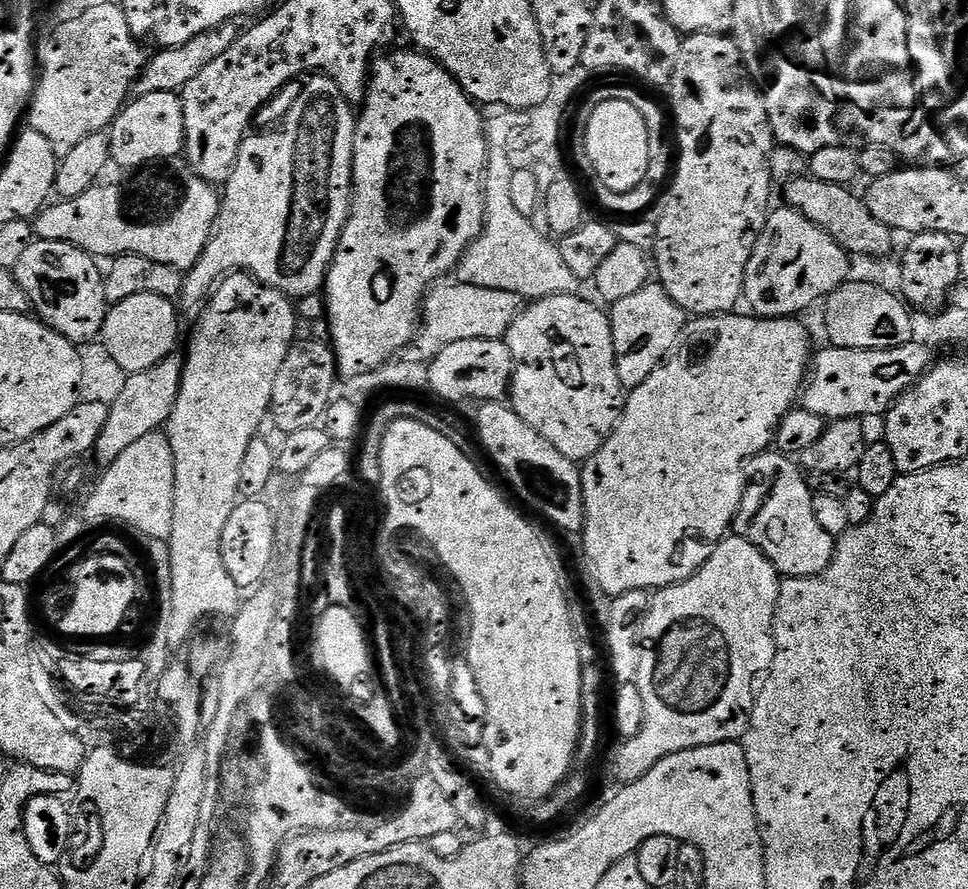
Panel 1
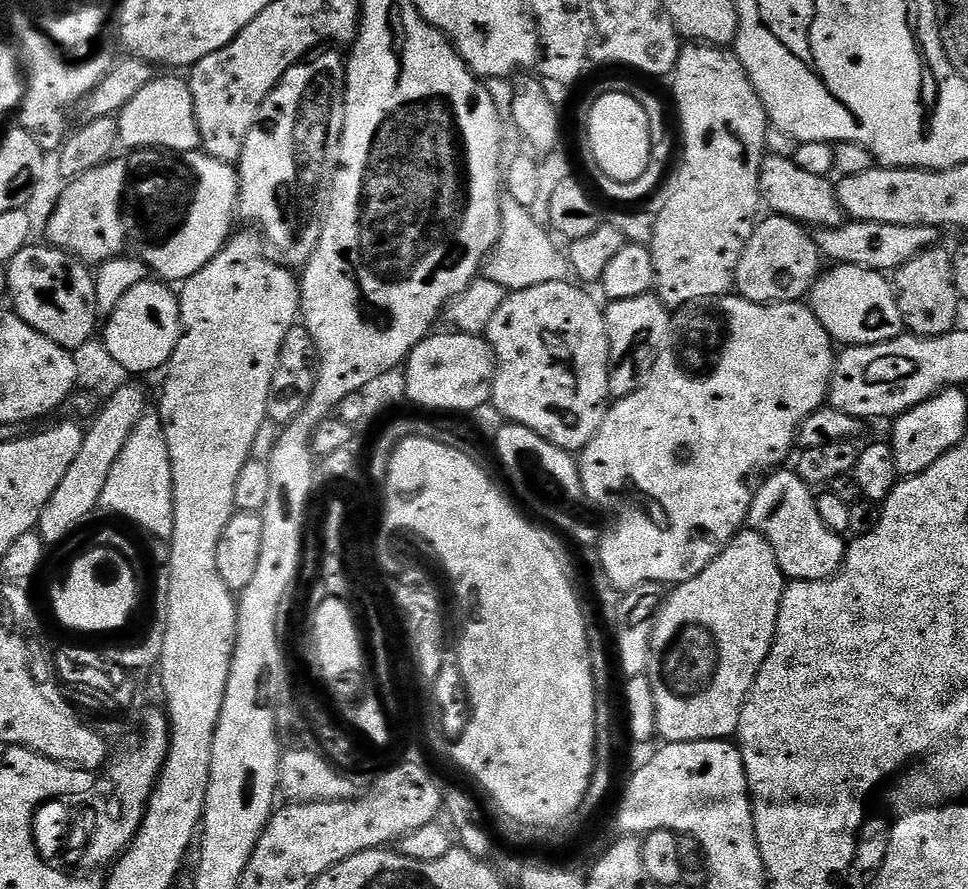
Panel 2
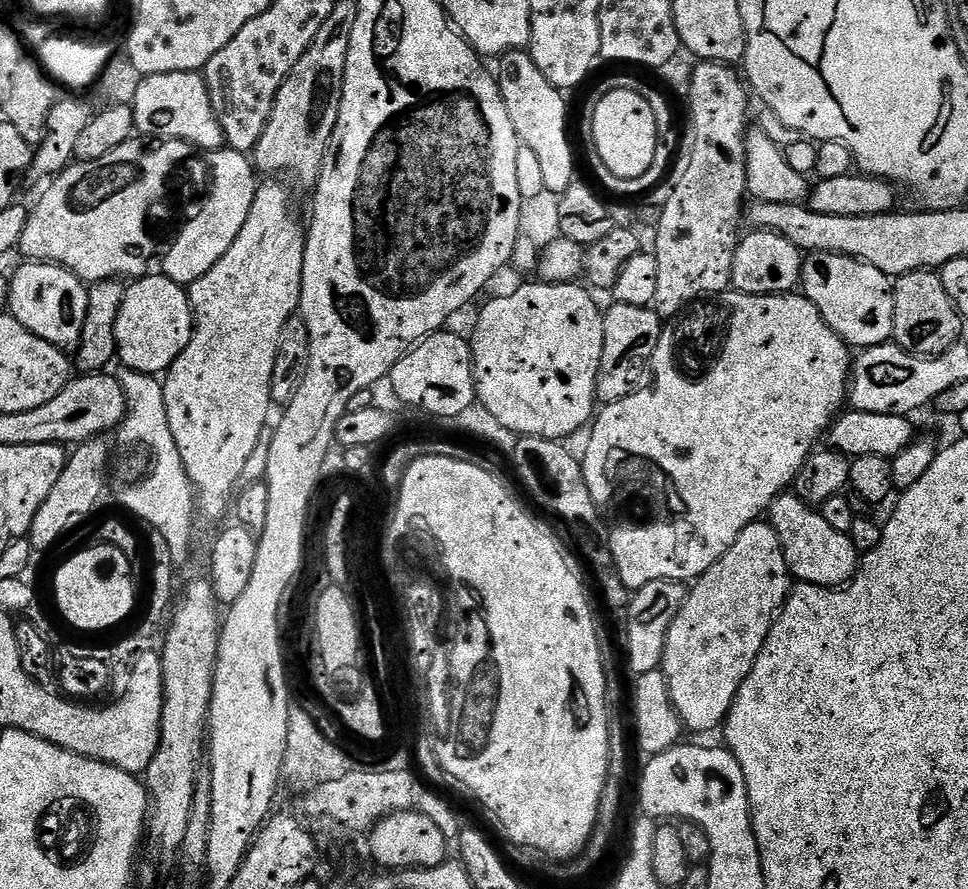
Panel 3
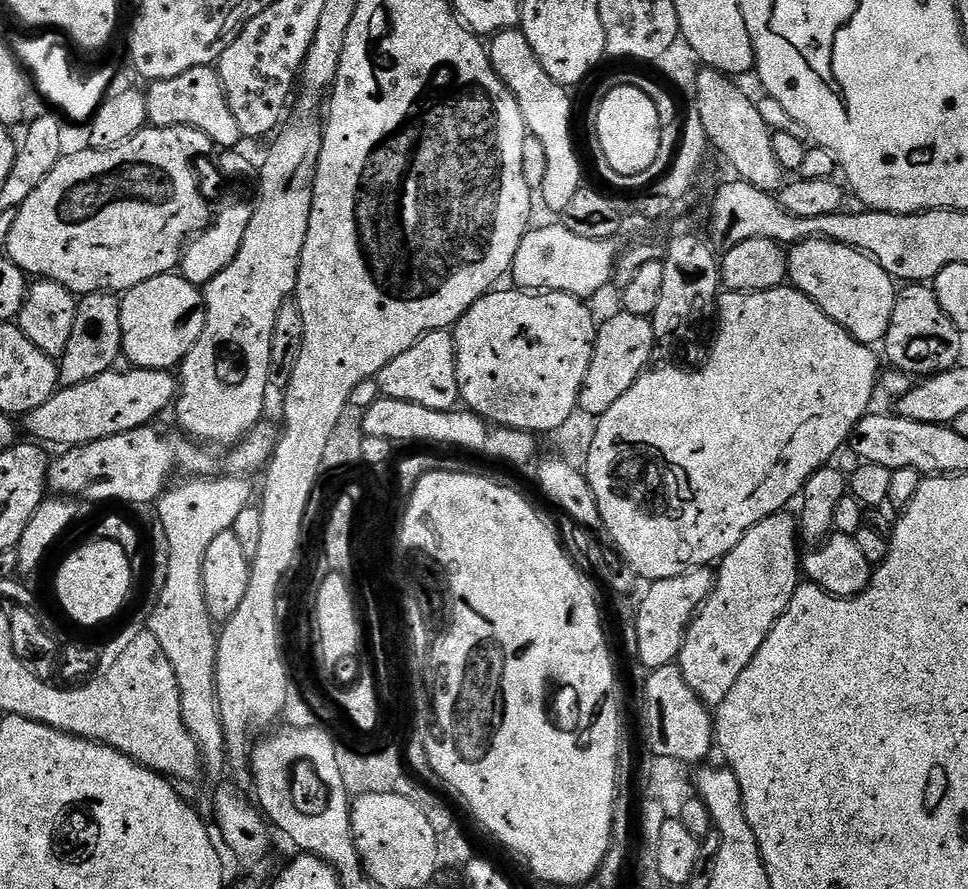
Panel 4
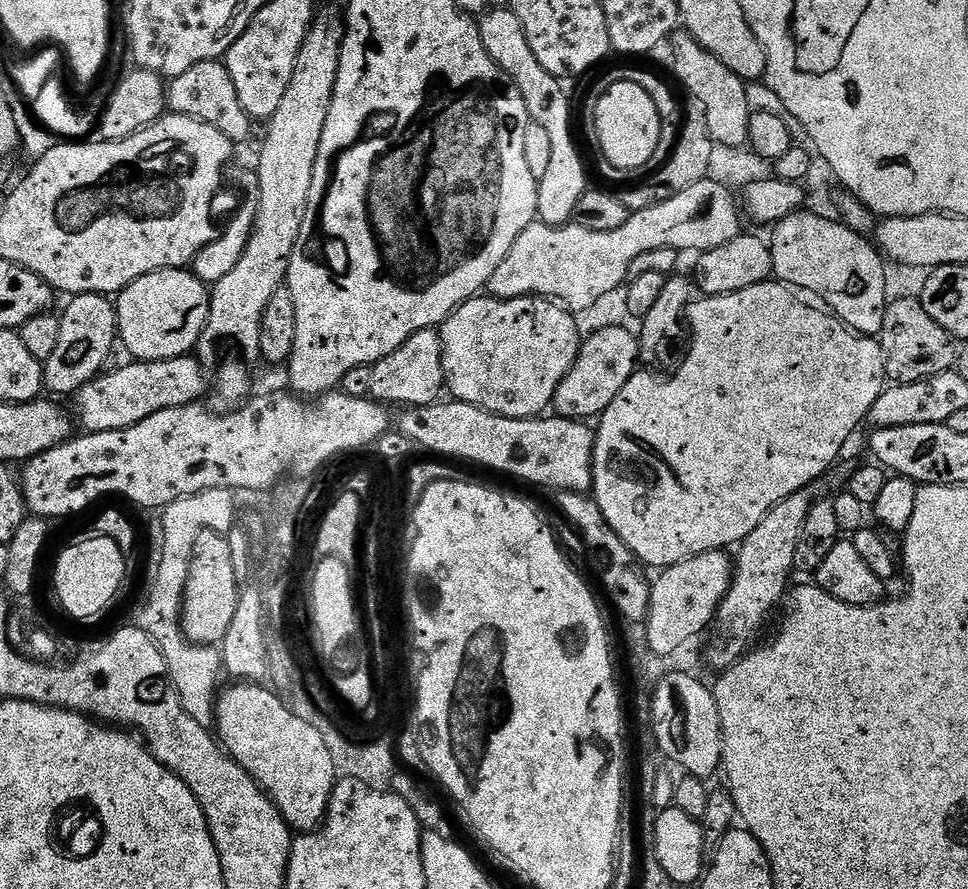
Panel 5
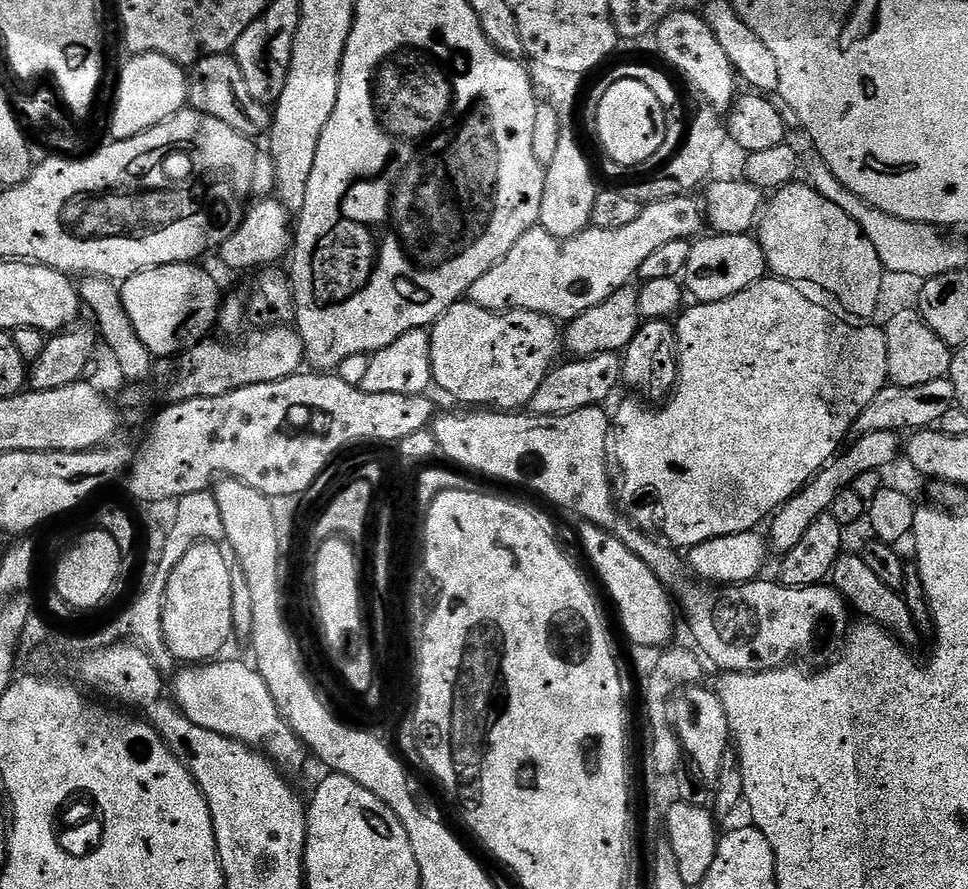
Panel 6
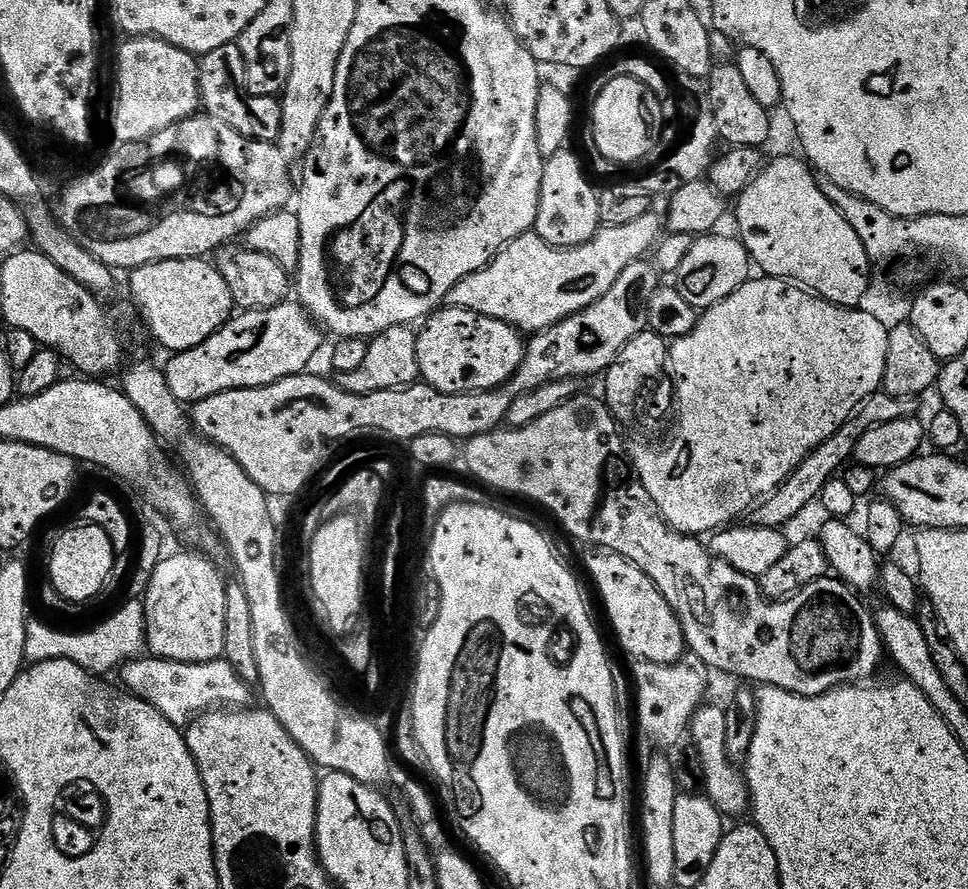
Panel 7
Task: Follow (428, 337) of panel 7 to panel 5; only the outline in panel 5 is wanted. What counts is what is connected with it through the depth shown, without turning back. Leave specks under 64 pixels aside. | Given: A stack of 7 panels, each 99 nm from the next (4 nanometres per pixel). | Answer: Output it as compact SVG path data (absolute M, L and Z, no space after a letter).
M481 294L466 301L460 308L452 311L452 315L444 321L439 329L439 334L442 338L444 382L447 391L449 393L452 391L451 399L462 404L469 404L475 408L481 408L483 412L493 412L496 416L505 416L515 420L535 420L543 417L551 409L552 399L560 388L560 383L566 378L570 369L576 365L576 359L580 357L582 335L580 336L580 328L576 325L575 319L577 320L577 317L569 309L565 308L563 304L538 296L519 296L513 300L497 300L491 294Z

